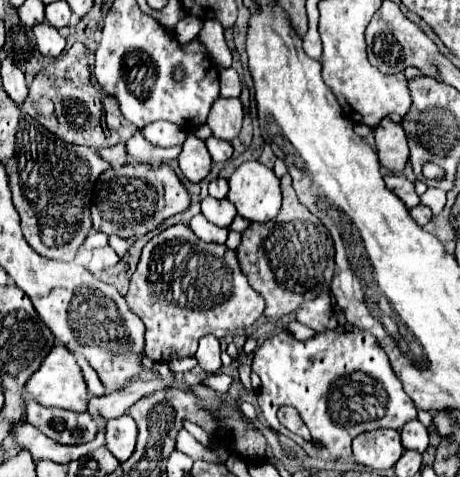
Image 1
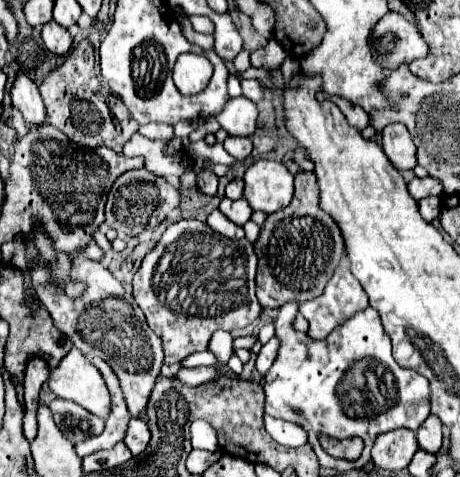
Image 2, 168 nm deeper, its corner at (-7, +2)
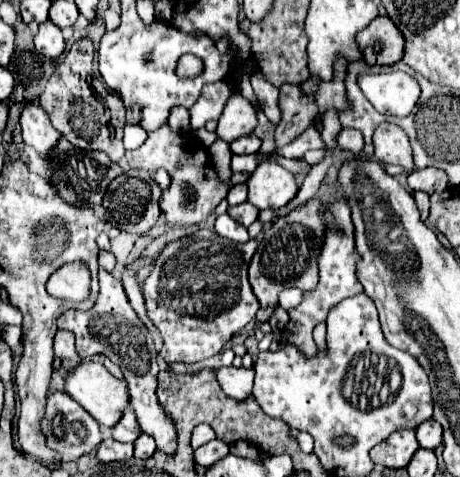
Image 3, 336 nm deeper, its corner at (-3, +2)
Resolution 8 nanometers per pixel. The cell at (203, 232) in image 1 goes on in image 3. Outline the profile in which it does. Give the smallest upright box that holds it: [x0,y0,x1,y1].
[214,214,248,242]

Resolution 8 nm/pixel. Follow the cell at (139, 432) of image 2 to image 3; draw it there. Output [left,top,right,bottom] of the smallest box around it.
[134,434,156,458]

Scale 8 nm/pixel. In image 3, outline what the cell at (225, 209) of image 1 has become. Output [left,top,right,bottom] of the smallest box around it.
[228,202,258,228]

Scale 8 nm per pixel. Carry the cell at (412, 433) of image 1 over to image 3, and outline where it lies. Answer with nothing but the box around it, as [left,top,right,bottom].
[416,418,442,450]

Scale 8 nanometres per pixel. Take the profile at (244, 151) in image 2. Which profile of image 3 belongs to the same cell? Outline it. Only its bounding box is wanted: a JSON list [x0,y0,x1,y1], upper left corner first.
[230,136,260,154]

